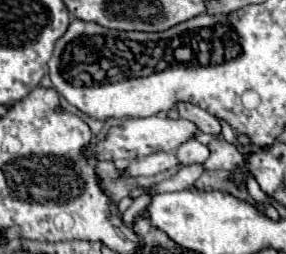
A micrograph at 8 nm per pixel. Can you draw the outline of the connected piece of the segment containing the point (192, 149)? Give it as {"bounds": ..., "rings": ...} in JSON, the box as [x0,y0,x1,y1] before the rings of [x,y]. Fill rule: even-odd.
{"bounds":[177,139,209,165],"rings":[[[189,139],[187,143],[183,143],[183,147],[179,147],[177,151],[177,159],[181,165],[191,165],[191,163],[203,163],[209,157],[209,149],[199,143],[197,139]]]}

